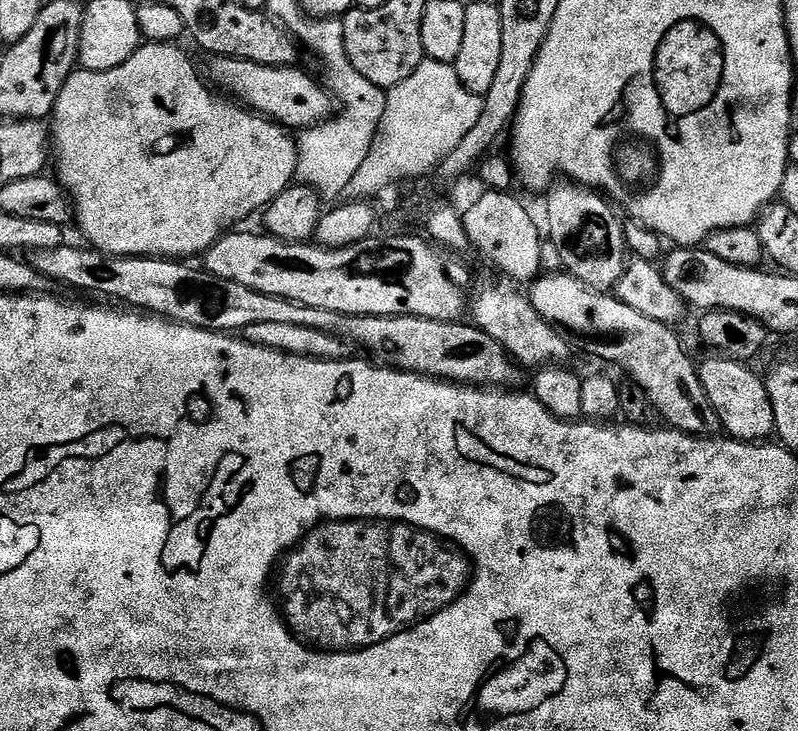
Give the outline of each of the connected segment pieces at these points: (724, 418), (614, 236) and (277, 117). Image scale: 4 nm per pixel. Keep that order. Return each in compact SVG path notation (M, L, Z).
M716 354L699 365L700 381L720 419L721 429L731 439L764 442L775 433L774 406L768 397L768 386L751 372L747 363Z
M572 182L565 185L565 188L553 187L547 193L547 239L552 240L554 246L558 246L564 268L572 271L578 279L593 284L596 287L593 289L596 290L603 289L600 288L603 284L615 285L626 267L626 245L621 217L618 218L612 213L613 205L599 191L577 186Z
M217 57L212 63L211 81L222 88L223 93L238 101L249 111L266 116L288 130L303 130L327 122L333 117L336 104L327 89L317 84L302 70L294 66L286 68L266 67L265 64L244 59Z

